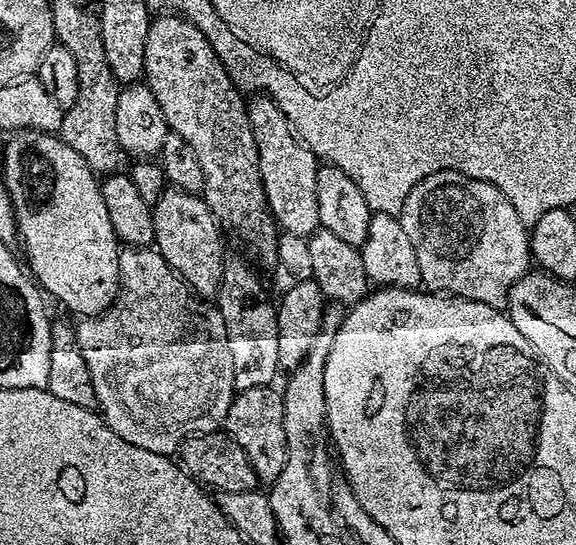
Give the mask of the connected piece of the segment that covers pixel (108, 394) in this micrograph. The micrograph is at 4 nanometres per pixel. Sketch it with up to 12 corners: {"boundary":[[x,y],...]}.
{"boundary":[[152,247],[75,324],[97,408],[172,457],[235,395],[227,328]]}

